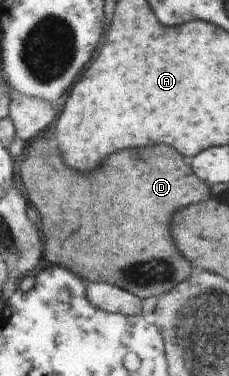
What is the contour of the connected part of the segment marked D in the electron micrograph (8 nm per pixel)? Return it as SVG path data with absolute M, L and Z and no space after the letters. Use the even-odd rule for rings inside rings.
M35 137L28 143L29 148L19 170L25 184L24 193L27 192L29 202L37 206L37 214L41 214L41 238L45 238L43 265L53 262L79 274L87 282L103 280L115 284L141 300L166 293L191 274L191 264L177 254L177 248L169 238L167 224L173 210L189 206L189 202L205 202L209 198L209 186L205 182L201 184L181 154L163 144L121 150L85 174L65 168L61 154L53 152L44 137Z

